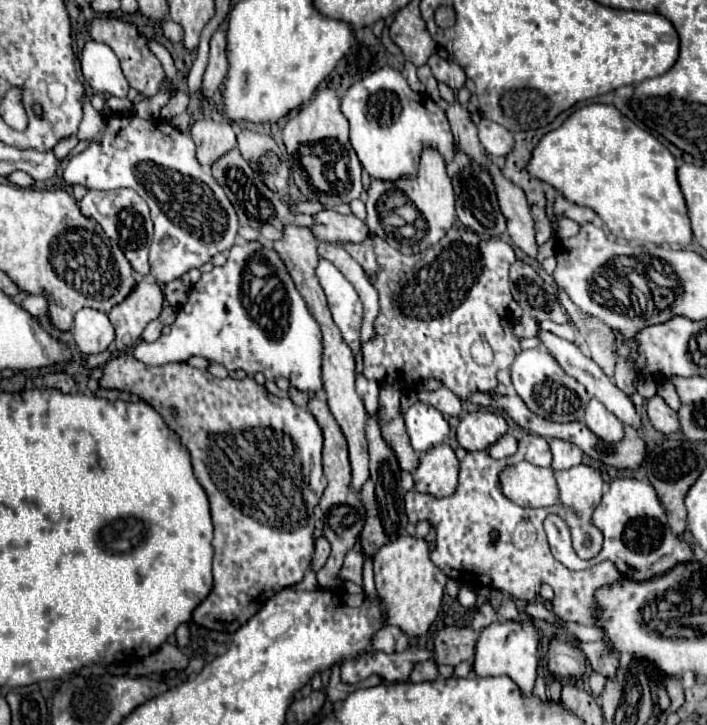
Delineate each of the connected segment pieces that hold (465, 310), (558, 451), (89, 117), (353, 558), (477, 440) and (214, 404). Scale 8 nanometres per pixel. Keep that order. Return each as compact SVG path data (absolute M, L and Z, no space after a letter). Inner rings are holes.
M452 226L446 236L430 250L426 252L420 252L420 254L412 254L412 256L406 256L402 252L398 252L396 248L392 248L386 240L378 238L376 234L368 236L366 242L362 244L342 244L342 248L366 270L366 272L378 272L378 278L376 278L376 284L374 288L378 290L380 294L380 314L376 318L376 334L370 342L362 344L362 352L364 352L364 376L368 380L376 380L380 384L398 384L402 390L414 390L416 388L416 380L428 380L428 378L434 378L438 380L442 386L450 388L460 400L468 400L474 392L492 392L496 386L498 386L498 380L496 380L496 374L500 368L510 368L510 364L514 362L516 354L522 350L520 348L520 340L512 334L512 326L508 322L508 304L512 302L512 294L510 294L510 282L508 282L508 268L516 262L516 256L514 256L514 250L508 242L504 240L484 240L480 238L474 230L470 228L464 228L464 226ZM476 340L486 340L494 352L494 362L488 364L488 366L476 366L476 362L472 360L470 356L470 346L476 342Z
M550 440L552 450L552 468L554 470L566 470L572 466L578 466L582 462L582 450L566 440Z
M88 94L82 96L82 108L84 108L84 118L80 124L78 138L90 140L90 142L100 142L102 134L104 134L104 118L92 108Z
M350 550L344 560L342 580L352 580L354 584L362 586L362 562L364 562L364 554L358 550Z
M478 410L460 418L456 436L458 444L464 450L476 452L488 450L494 442L498 442L498 438L502 438L508 432L508 428L510 426L502 416L496 416L488 410Z
M118 354L116 358L110 358L104 364L104 374L98 380L100 388L110 388L110 390L124 390L130 394L136 394L138 398L142 398L146 404L150 404L158 414L162 414L164 422L180 436L182 444L188 448L190 456L192 456L192 466L194 466L194 474L198 478L198 482L202 484L202 488L208 494L210 500L210 508L212 508L212 522L214 522L214 590L210 592L210 596L194 610L194 624L212 630L212 632L224 632L224 634L232 634L234 630L238 630L242 624L246 624L264 604L266 600L270 600L274 594L278 594L280 590L298 584L306 570L312 564L312 556L314 556L314 508L320 502L320 496L326 488L326 478L322 474L322 430L316 422L316 418L306 410L296 406L288 396L280 398L274 396L266 390L266 386L256 384L252 378L244 378L244 380L234 380L234 378L216 378L212 376L208 370L198 370L186 362L180 364L166 364L166 366L146 366L144 362L134 360L132 354Z

